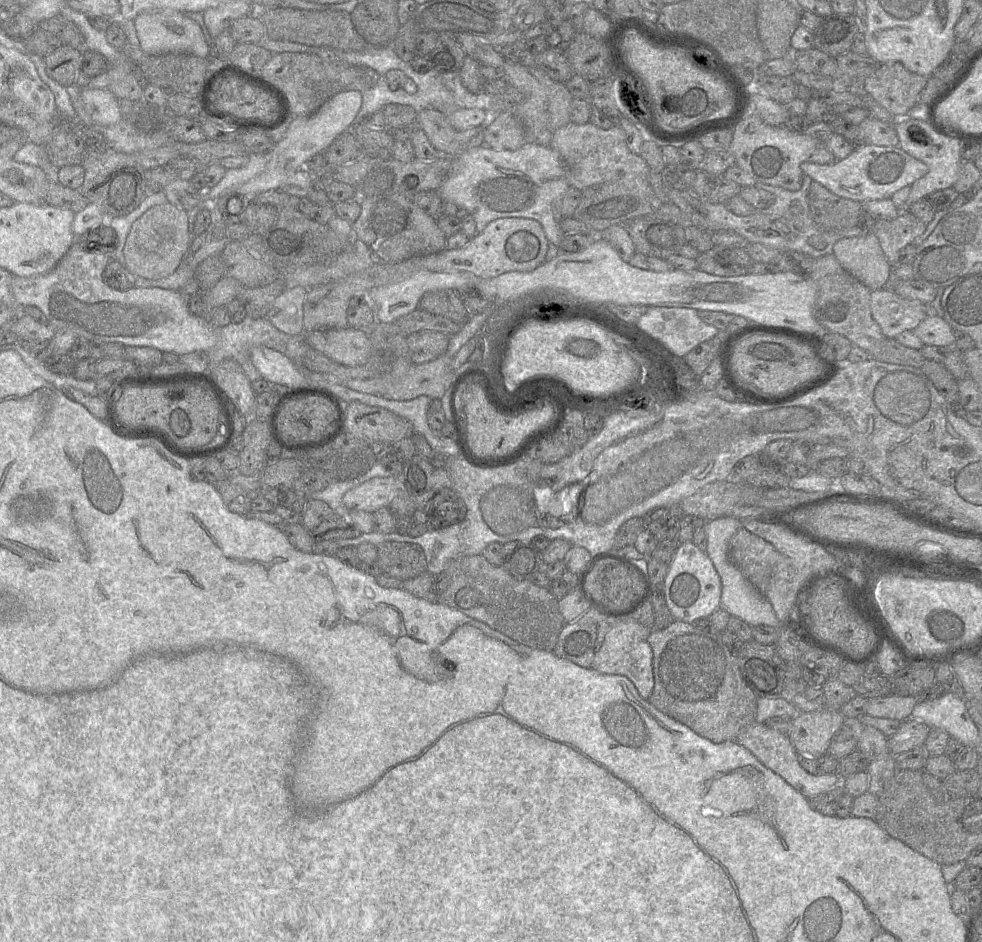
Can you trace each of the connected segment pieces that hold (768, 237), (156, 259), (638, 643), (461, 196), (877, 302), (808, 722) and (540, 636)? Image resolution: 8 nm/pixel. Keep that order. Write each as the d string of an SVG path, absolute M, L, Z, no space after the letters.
M807 175L803 176L802 186L797 191L764 183L755 183L755 186L774 195L775 200L770 207L755 210L749 216L737 216L726 203L702 199L696 209L713 222L713 231L732 231L749 243L761 243L781 252L797 251L814 259L832 254L834 244L841 238L868 234L856 226L863 212L862 203L835 195Z
M169 202L153 206L131 225L123 247L126 268L132 274L145 279L166 277L181 264L190 243L187 211Z
M633 614L610 619L611 627L595 654L592 668L604 674L627 677L633 683L639 695L648 700L654 687L653 651L648 638L654 629L638 623L632 618Z
M527 140L516 150L495 150L483 145L453 157L451 170L438 193L443 201L459 205L473 216L477 233L495 219L531 218L541 224L549 243L560 247L564 237L560 228L561 201L569 187L558 153L550 146Z
M885 288L871 291L873 319L887 338L896 338L903 331L913 331L930 314L928 305L906 299Z
M834 711L799 712L791 719L788 737L801 756L818 758L828 751L834 735L842 729L844 716Z
M481 554L461 556L448 564L436 577L436 601L485 623L512 640L545 651L553 651L559 634L566 624L558 608L558 599L548 588L537 586L530 580L514 578L502 566L490 564Z

